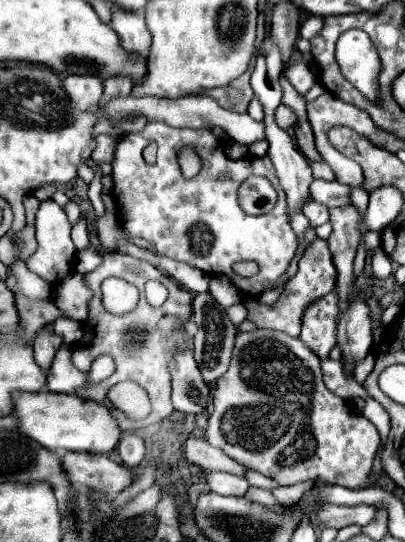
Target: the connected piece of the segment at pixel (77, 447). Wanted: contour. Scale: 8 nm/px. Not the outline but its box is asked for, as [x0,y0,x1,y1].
[16,393,120,453]

